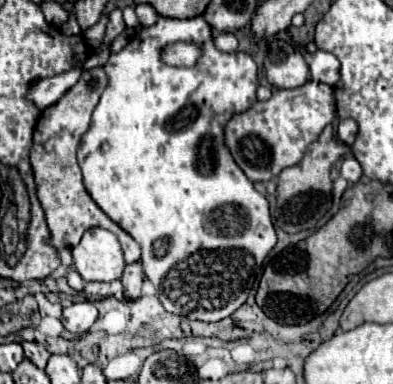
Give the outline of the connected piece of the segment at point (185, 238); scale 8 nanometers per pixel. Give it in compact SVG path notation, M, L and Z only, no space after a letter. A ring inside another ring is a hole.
M196 16L196 18L188 18L188 20L160 18L154 26L134 34L124 50L120 50L118 54L110 54L108 62L104 64L104 70L106 70L106 76L108 76L108 86L106 86L106 90L104 90L104 94L102 94L102 98L100 98L100 102L98 102L94 114L92 114L90 130L82 136L80 148L78 148L78 164L82 168L86 188L90 188L90 196L94 196L94 202L140 244L140 248L142 248L140 262L144 266L146 276L156 286L162 306L168 312L178 314L178 316L186 316L190 320L218 322L218 320L234 314L246 302L246 298L250 294L250 288L254 284L254 272L260 272L266 254L276 244L276 232L274 232L274 226L272 226L268 200L260 192L254 190L254 184L238 168L238 164L230 156L230 150L224 144L224 128L226 128L228 120L234 114L240 114L240 112L248 110L256 102L256 88L258 88L256 62L246 52L234 52L234 54L220 52L214 46L214 36L212 36L210 24L204 20L204 16ZM180 40L182 42L192 42L192 44L198 44L198 46L204 48L196 66L192 66L192 68L174 68L174 66L168 66L168 64L162 62L162 58L160 58L162 48L170 42L180 42Z

